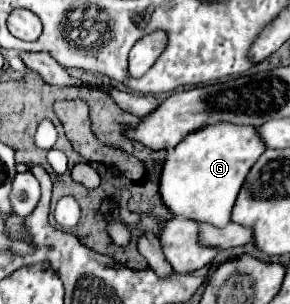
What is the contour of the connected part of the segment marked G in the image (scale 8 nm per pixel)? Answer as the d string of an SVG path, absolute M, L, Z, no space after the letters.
M216 124L192 132L166 154L158 184L160 198L174 216L224 228L230 222L230 208L234 208L234 200L238 196L238 188L242 188L246 172L264 150L266 148L262 148L256 128L250 126Z

